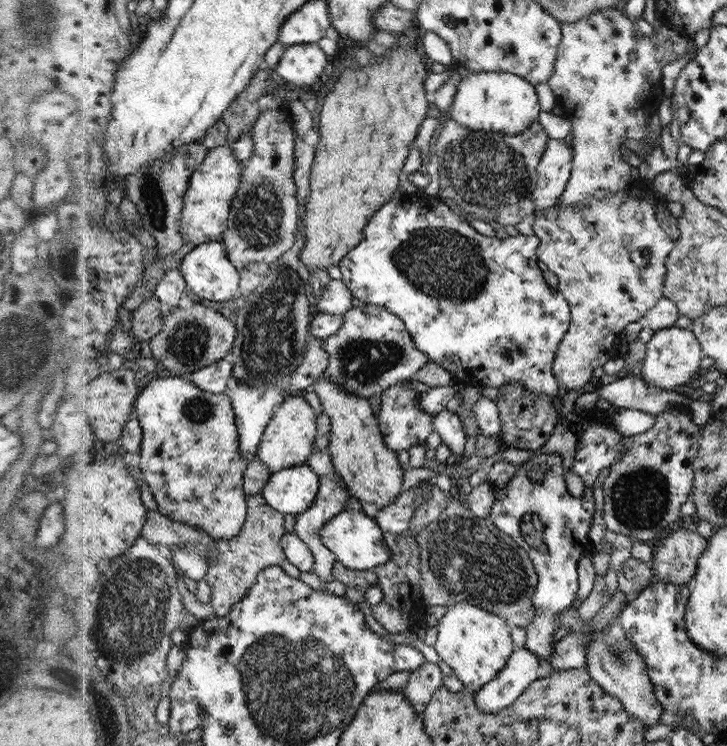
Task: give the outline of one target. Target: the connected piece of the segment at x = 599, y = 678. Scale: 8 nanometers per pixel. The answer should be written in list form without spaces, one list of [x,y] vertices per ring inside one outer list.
[[[619,622],[605,627],[604,631],[595,631],[586,646],[587,672],[598,683],[604,692],[614,695],[624,706],[630,716],[640,720],[646,728],[658,725],[664,707],[658,702],[654,688],[648,679],[646,664],[641,654],[631,646],[630,640]]]

